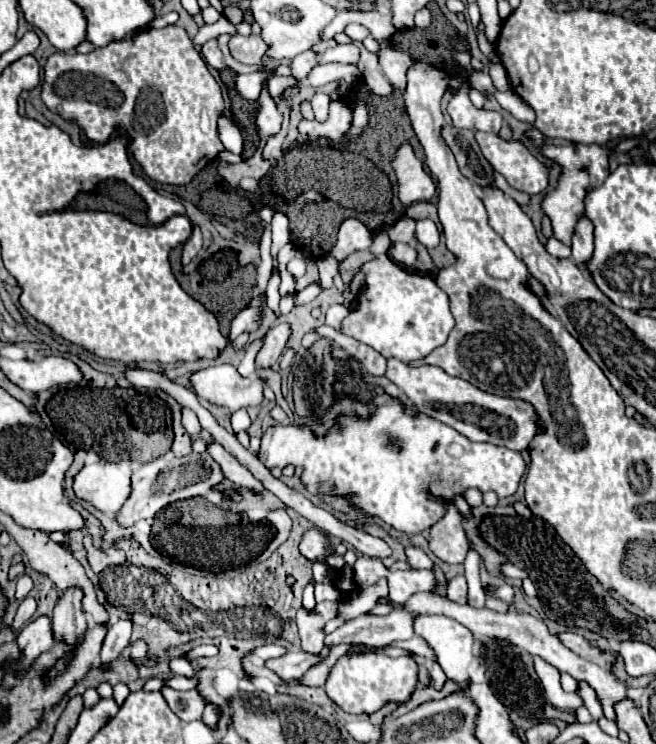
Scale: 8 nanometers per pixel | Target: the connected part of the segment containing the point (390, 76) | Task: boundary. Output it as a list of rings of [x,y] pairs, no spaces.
[[[379,40],[377,58],[379,58],[383,74],[393,84],[393,88],[403,90],[403,84],[407,82],[405,72],[407,72],[407,64],[411,64],[411,56],[393,48],[389,40]]]

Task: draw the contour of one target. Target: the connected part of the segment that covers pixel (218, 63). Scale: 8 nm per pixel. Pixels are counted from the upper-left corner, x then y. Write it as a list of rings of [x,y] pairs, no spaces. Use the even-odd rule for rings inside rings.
[[[209,40],[201,46],[201,56],[205,58],[205,62],[215,68],[217,72],[221,72],[225,68],[225,62],[223,62],[223,54],[221,50],[217,48],[217,40]]]

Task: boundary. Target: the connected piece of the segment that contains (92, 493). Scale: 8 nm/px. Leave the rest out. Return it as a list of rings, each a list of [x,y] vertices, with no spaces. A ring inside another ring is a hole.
[[[97,462],[73,478],[73,492],[93,508],[115,514],[131,490],[131,462]]]

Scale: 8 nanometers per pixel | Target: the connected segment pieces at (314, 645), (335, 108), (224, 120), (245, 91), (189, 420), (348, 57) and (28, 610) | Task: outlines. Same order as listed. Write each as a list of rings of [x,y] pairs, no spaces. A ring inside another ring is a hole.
[[[317,604],[313,610],[301,608],[297,612],[297,626],[301,636],[303,650],[311,654],[319,654],[325,638],[325,624],[337,614],[337,604]]]
[[[331,100],[329,118],[325,122],[301,120],[299,132],[311,140],[327,138],[339,142],[345,136],[345,132],[351,128],[351,122],[353,122],[353,110],[343,100]]]
[[[225,112],[219,114],[219,138],[227,150],[231,150],[233,154],[241,154],[243,138],[241,138],[237,126],[229,120],[229,116]]]
[[[261,72],[237,74],[235,86],[237,86],[237,92],[239,92],[245,100],[257,100],[257,96],[259,96],[259,92],[261,92],[261,86],[263,86],[263,80],[265,80],[265,74],[261,74]]]
[[[181,408],[181,414],[183,414],[183,418],[181,418],[183,428],[185,428],[189,434],[197,434],[197,432],[201,430],[201,426],[199,426],[199,420],[197,420],[195,412],[191,412],[189,408]]]
[[[337,44],[335,48],[325,50],[319,64],[327,62],[343,62],[343,64],[357,64],[359,60],[359,48],[355,44]]]
[[[27,596],[27,598],[19,604],[19,608],[17,608],[17,616],[15,616],[15,620],[11,622],[11,630],[13,630],[13,632],[19,632],[19,630],[23,628],[23,624],[33,616],[35,608],[37,608],[35,598],[33,598],[33,596]]]

